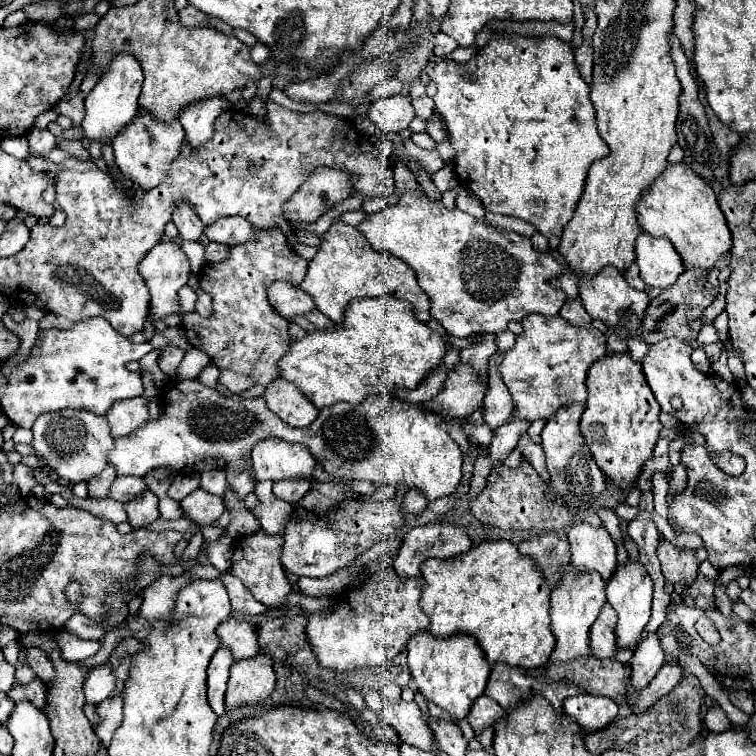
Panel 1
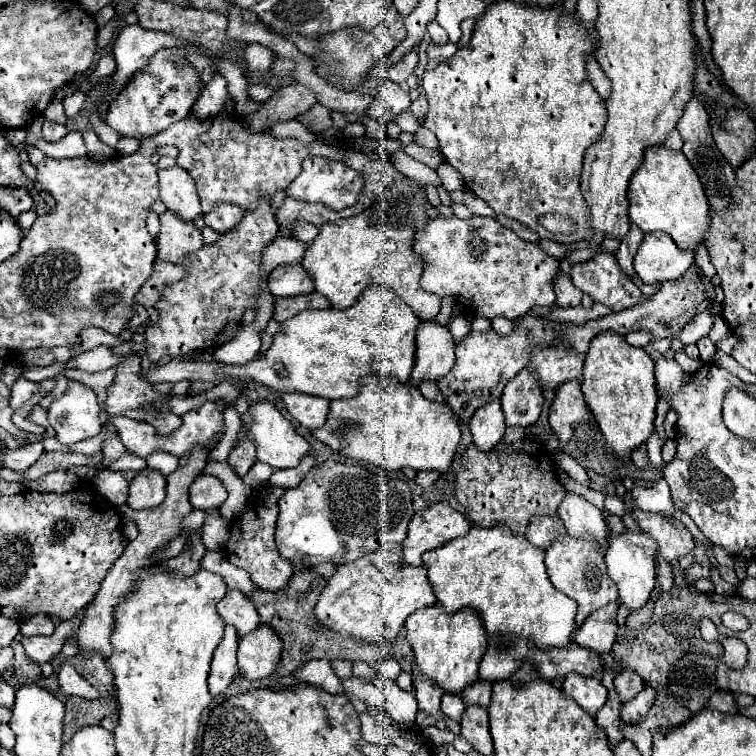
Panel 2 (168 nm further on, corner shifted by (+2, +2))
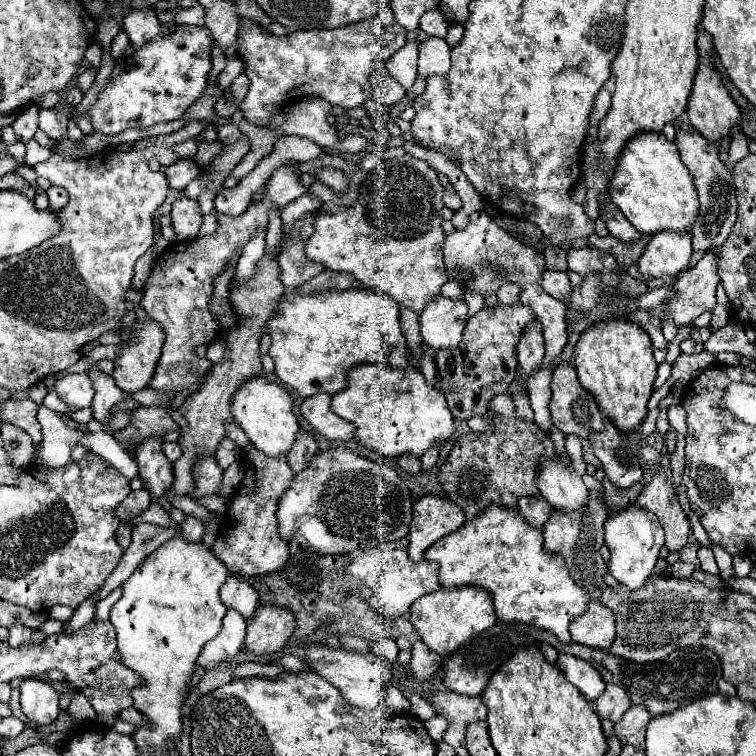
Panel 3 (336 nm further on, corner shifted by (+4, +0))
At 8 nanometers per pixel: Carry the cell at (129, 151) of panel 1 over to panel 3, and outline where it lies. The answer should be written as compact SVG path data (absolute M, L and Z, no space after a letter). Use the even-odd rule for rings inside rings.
M188 25L186 31L172 31L168 35L164 35L162 39L154 39L154 43L146 43L146 47L142 47L142 51L136 51L132 55L132 61L136 65L132 65L126 73L110 79L106 83L106 87L100 91L98 101L90 107L88 115L92 117L92 125L96 131L106 133L106 135L118 135L124 129L146 129L158 123L168 123L174 119L184 117L186 109L192 107L200 95L206 89L206 79L208 79L208 71L212 67L210 63L210 31L204 27L192 27Z

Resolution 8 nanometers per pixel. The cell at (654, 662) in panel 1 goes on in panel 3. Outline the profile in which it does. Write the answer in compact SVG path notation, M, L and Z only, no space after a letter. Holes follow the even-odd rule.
M608 683L606 691L596 699L596 713L600 717L608 717L614 723L620 721L620 717L630 709L630 699L624 687L616 683Z

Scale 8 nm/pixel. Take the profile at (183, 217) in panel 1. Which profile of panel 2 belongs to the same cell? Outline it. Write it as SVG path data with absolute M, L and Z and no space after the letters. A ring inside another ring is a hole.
M178 165L172 169L158 171L160 177L160 199L168 211L178 213L184 221L194 221L202 213L196 187L192 177Z

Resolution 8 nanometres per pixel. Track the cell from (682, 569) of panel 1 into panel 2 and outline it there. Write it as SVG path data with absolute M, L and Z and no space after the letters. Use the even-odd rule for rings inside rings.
M634 509L632 517L634 517L634 521L638 523L638 527L642 531L650 533L658 541L658 545L660 545L658 553L666 561L680 559L682 555L686 555L686 553L690 553L694 549L692 533L674 515L664 517L662 513Z

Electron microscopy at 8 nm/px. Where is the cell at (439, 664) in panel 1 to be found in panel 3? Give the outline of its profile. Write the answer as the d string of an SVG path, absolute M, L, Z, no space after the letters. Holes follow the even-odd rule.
M440 587L436 593L424 595L414 601L410 607L410 623L416 629L418 637L426 643L426 647L442 657L450 657L464 643L486 631L496 623L496 613L492 607L490 595L480 587L464 587L464 589L444 589Z

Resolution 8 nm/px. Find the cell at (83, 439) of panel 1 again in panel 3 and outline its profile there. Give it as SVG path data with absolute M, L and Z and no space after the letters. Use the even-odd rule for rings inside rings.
M86 373L64 375L62 379L56 381L54 389L56 389L58 397L72 409L86 409L92 405L94 389L92 389L92 381Z

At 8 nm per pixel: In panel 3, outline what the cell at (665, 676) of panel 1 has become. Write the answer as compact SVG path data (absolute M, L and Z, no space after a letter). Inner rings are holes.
M632 705L624 717L614 725L614 735L636 749L644 749L646 739L646 725L650 721L650 711L644 705Z

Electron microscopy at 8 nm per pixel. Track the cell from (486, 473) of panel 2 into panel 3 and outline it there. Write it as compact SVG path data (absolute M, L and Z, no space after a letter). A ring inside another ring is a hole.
M496 415L494 433L466 433L450 451L446 463L440 467L440 485L448 497L464 509L466 519L478 517L490 503L516 509L516 501L522 495L538 495L536 477L540 457L554 457L554 443L534 423L518 417Z

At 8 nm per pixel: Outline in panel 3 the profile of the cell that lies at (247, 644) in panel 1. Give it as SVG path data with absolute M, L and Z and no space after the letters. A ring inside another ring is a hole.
M230 575L220 587L220 601L228 609L238 611L244 619L250 619L258 609L258 593L250 587L250 583L236 575Z

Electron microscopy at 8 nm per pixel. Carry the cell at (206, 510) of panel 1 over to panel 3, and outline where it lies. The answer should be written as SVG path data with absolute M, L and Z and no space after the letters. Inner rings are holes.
M202 459L198 467L194 467L194 497L208 497L208 495L218 495L220 483L222 483L222 469L218 467L216 459Z

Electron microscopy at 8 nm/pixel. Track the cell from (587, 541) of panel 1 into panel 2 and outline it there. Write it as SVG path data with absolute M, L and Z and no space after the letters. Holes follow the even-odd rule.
M566 493L564 501L560 503L558 517L564 521L564 527L570 535L574 537L592 535L602 549L608 547L608 529L602 519L602 513L584 497Z

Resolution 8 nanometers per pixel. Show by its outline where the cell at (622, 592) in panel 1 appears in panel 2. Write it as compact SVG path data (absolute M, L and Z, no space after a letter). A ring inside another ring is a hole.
M624 529L622 535L610 535L608 537L608 549L606 549L606 565L608 565L608 577L618 585L618 593L620 593L620 601L628 607L628 609L642 609L650 597L650 591L654 589L656 581L656 553L658 553L658 545L656 541L652 541L652 537L648 537L648 533L636 529Z

